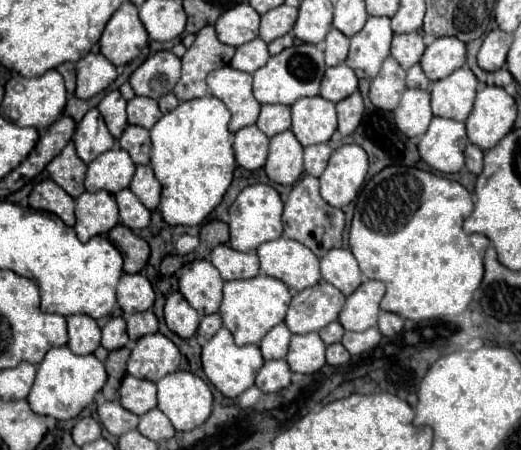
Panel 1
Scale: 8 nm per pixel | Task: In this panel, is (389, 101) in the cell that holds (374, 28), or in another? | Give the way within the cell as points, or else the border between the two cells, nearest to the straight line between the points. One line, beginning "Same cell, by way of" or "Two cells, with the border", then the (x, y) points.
Two cells, with the border (370, 80), (374, 79), (379, 74), (383, 61), (388, 56), (390, 56)

